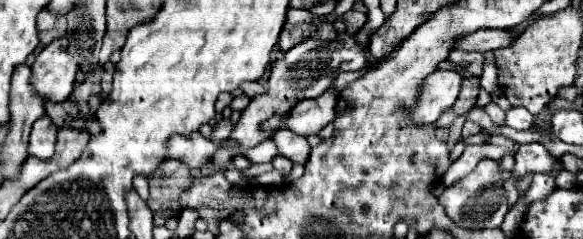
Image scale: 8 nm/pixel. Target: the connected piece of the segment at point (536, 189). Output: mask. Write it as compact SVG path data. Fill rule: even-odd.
M554 171L550 174L536 173L533 177L532 183L525 193L526 208L530 203L538 200L543 200L551 194L555 187L555 179L559 171Z

